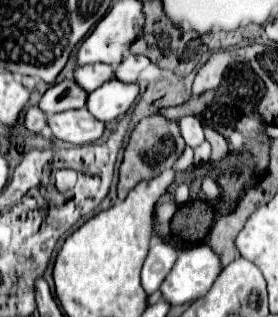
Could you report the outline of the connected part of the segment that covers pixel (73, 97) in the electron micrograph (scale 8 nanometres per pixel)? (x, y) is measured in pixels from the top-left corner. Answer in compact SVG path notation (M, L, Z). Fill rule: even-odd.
M73 76L65 78L59 84L53 84L39 102L39 108L45 114L57 114L71 108L85 108L89 92L83 90Z

